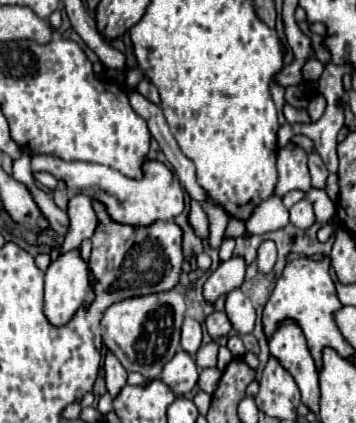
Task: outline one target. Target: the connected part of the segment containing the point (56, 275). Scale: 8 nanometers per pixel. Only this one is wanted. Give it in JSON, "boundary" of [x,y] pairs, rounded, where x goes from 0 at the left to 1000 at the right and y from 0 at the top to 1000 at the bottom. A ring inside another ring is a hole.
{"boundary":[[[216,589],[160,608],[126,645],[126,749],[143,768],[188,768],[244,697],[244,626]]]}

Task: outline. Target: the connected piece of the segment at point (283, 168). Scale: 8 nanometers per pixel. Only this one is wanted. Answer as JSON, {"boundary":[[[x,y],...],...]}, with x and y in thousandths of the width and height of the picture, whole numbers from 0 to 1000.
{"boundary":[[[806,338],[778,362],[778,400],[784,400],[784,433],[772,447],[772,461],[795,466],[801,456],[823,447],[868,452],[874,447],[874,418],[862,400],[862,362],[829,343]]]}

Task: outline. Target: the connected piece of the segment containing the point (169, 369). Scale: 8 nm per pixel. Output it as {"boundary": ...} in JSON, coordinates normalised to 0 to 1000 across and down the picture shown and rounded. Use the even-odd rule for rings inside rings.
{"boundary":[[[503,830],[480,853],[458,863],[447,891],[492,934],[531,929],[553,905],[553,863],[531,835]]]}

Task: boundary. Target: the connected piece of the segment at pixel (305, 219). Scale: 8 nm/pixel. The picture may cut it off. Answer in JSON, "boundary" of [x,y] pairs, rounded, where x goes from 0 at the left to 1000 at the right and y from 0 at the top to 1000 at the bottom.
{"boundary":[[[846,470],[840,480],[829,480],[817,494],[817,527],[840,541],[862,541],[885,527],[885,508],[879,508],[879,485],[862,470]]]}

